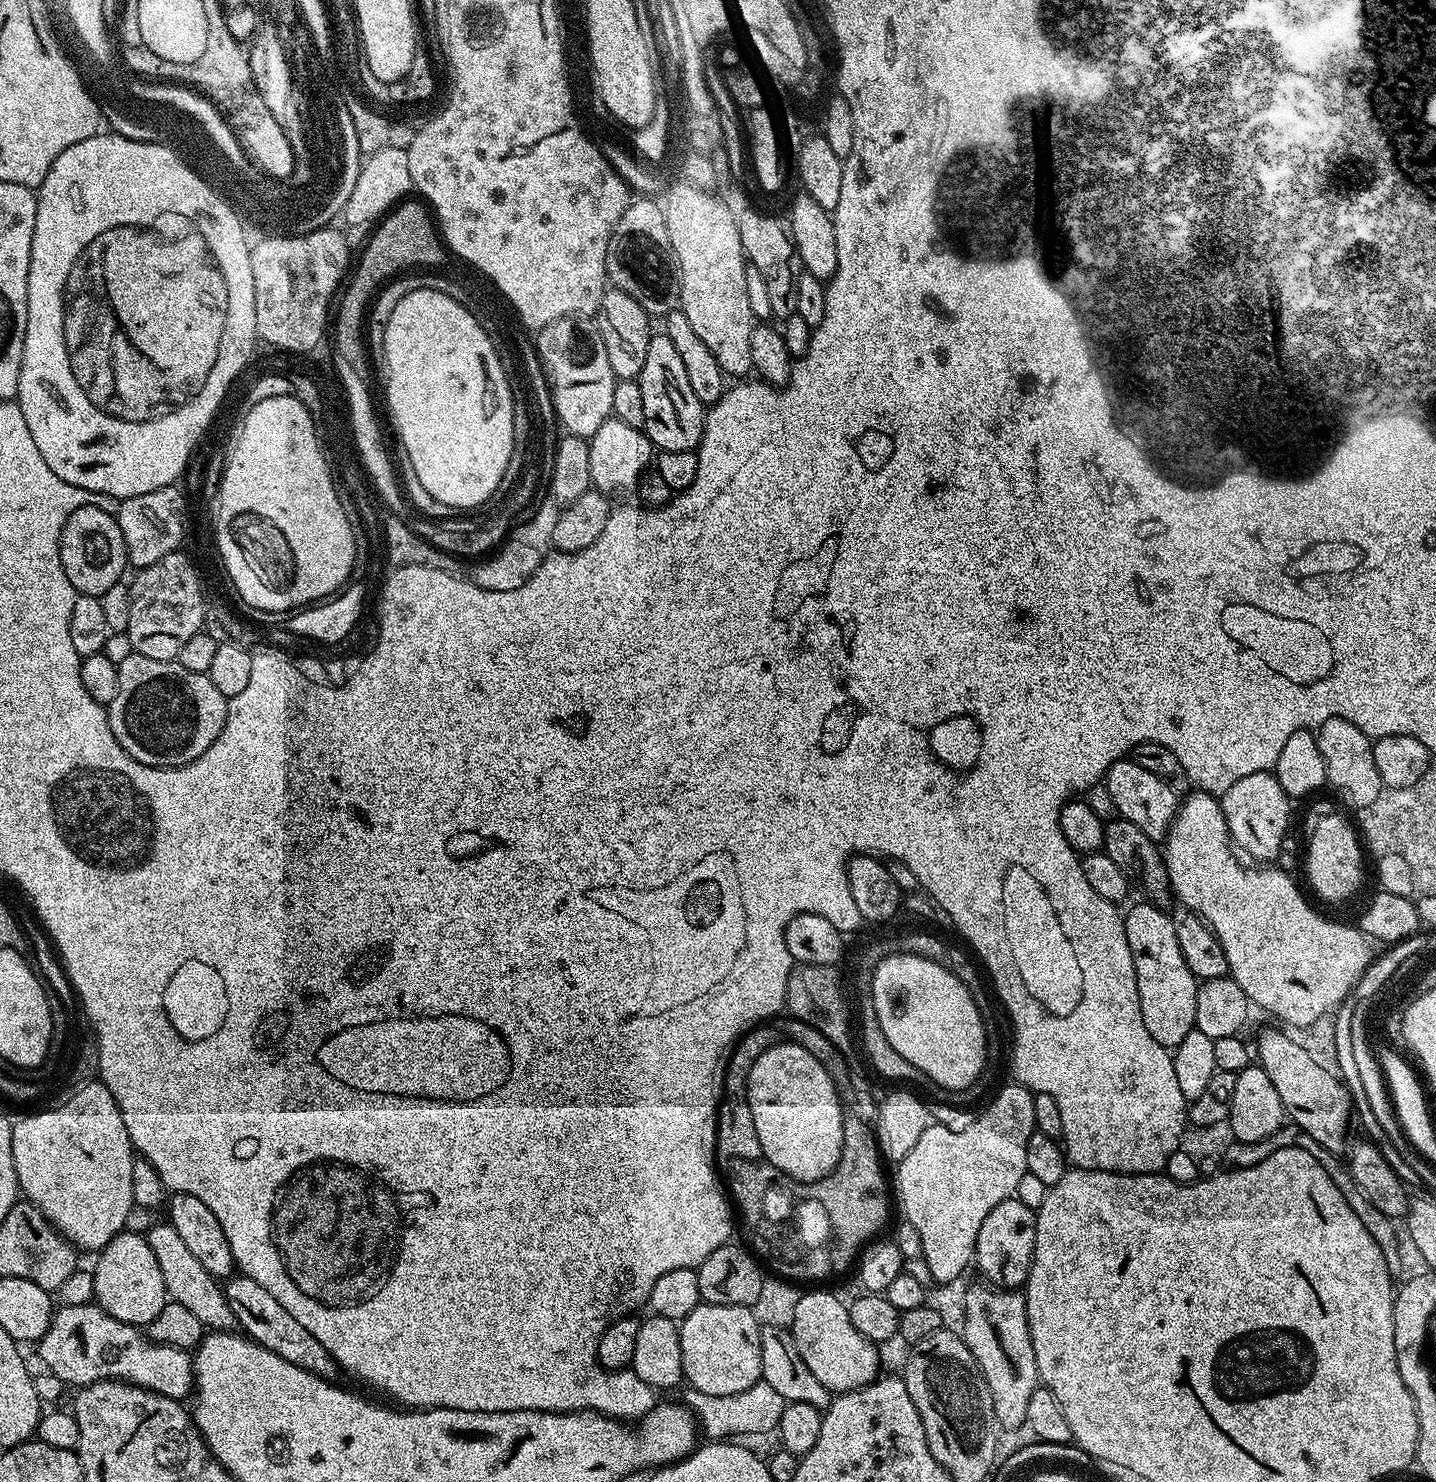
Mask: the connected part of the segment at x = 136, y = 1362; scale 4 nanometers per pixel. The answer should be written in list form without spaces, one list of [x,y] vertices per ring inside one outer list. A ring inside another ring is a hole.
[[[95,1302],[68,1304],[55,1309],[46,1334],[38,1342],[40,1360],[49,1373],[64,1380],[65,1385],[83,1386],[95,1384],[97,1380],[122,1380],[125,1384],[136,1384],[140,1388],[151,1388],[171,1400],[187,1401],[194,1392],[194,1356],[189,1349],[175,1348],[169,1344],[158,1344],[149,1340],[137,1325],[127,1324],[114,1318]]]

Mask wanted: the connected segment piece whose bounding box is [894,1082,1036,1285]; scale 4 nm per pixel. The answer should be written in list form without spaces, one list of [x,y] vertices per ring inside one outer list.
[[[1008,1082],[1008,1085],[993,1098],[988,1104],[988,1109],[977,1118],[973,1124],[968,1124],[965,1128],[960,1128],[955,1132],[952,1128],[947,1128],[944,1124],[932,1124],[919,1129],[916,1141],[913,1142],[911,1148],[908,1149],[906,1158],[899,1161],[896,1172],[896,1186],[894,1188],[900,1191],[900,1204],[904,1207],[902,1213],[903,1219],[909,1220],[914,1226],[914,1230],[918,1230],[918,1238],[922,1238],[922,1257],[928,1261],[930,1274],[933,1276],[935,1283],[948,1284],[951,1280],[956,1280],[964,1272],[964,1267],[973,1263],[976,1254],[976,1239],[978,1238],[978,1230],[982,1230],[982,1222],[986,1219],[986,1214],[990,1214],[990,1210],[994,1210],[994,1206],[998,1206],[998,1202],[1009,1199],[1015,1193],[1022,1174],[1027,1172],[1026,1166],[1026,1142],[1030,1142],[1033,1132],[1036,1131],[1036,1123],[1034,1122],[1034,1094],[1029,1088],[1023,1088],[1021,1084]]]

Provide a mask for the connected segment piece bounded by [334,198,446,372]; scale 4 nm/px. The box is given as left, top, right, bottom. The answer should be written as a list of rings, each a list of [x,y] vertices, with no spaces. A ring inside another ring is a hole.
[[[405,199],[395,205],[371,229],[372,237],[365,242],[364,249],[360,252],[360,261],[357,264],[355,261],[350,279],[343,285],[341,305],[338,306],[338,312],[334,317],[340,324],[340,348],[344,348],[344,356],[348,356],[348,360],[352,360],[356,368],[362,368],[367,372],[370,360],[366,351],[366,317],[369,315],[369,306],[373,303],[378,289],[385,282],[409,270],[431,269],[433,267],[431,264],[438,263],[443,256],[446,256],[446,245],[438,231],[433,213],[419,199],[416,199],[417,201],[412,199]]]

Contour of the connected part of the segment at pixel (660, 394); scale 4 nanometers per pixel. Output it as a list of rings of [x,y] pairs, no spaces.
[[[663,334],[653,335],[650,346],[646,346],[646,366],[642,366],[638,383],[642,390],[642,406],[646,413],[646,422],[642,431],[648,435],[648,440],[659,451],[670,450],[693,451],[699,445],[704,433],[704,421],[706,419],[706,405],[694,394],[690,381],[686,379],[686,369],[682,367],[682,357],[678,355],[678,349],[674,342]]]

